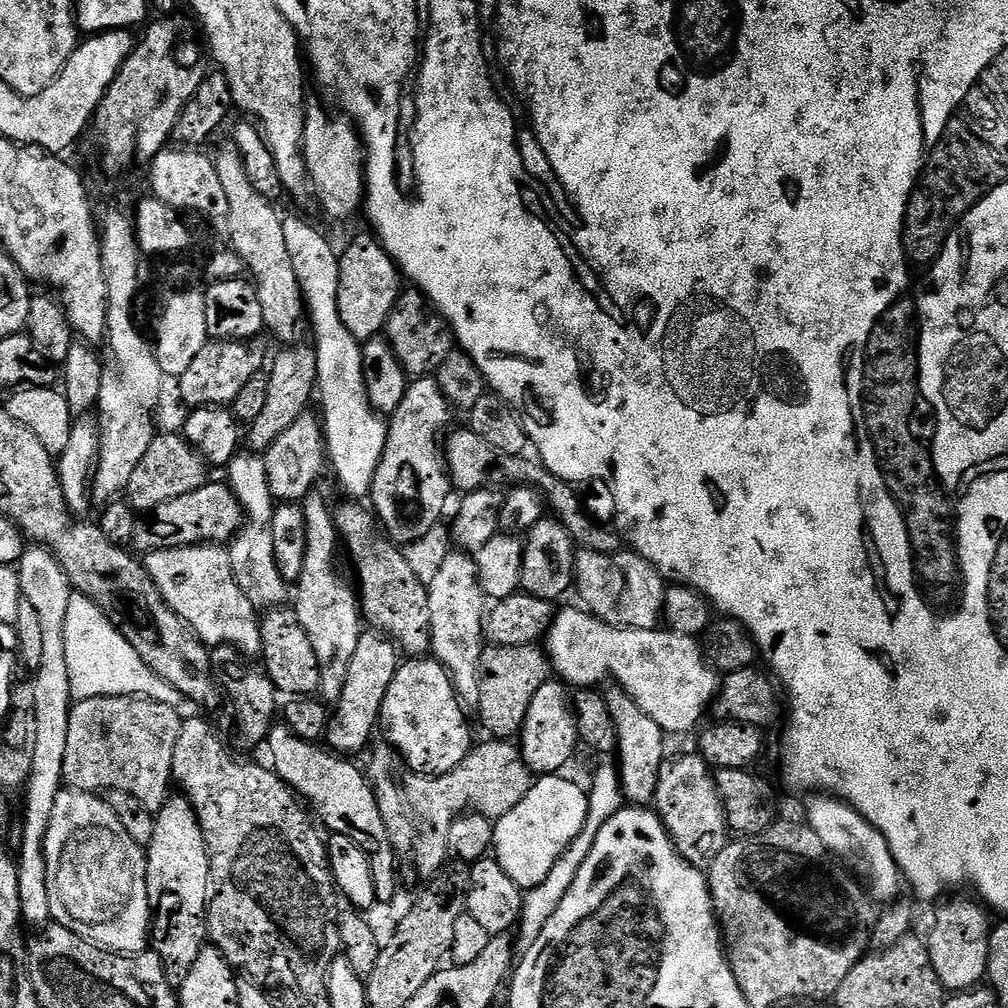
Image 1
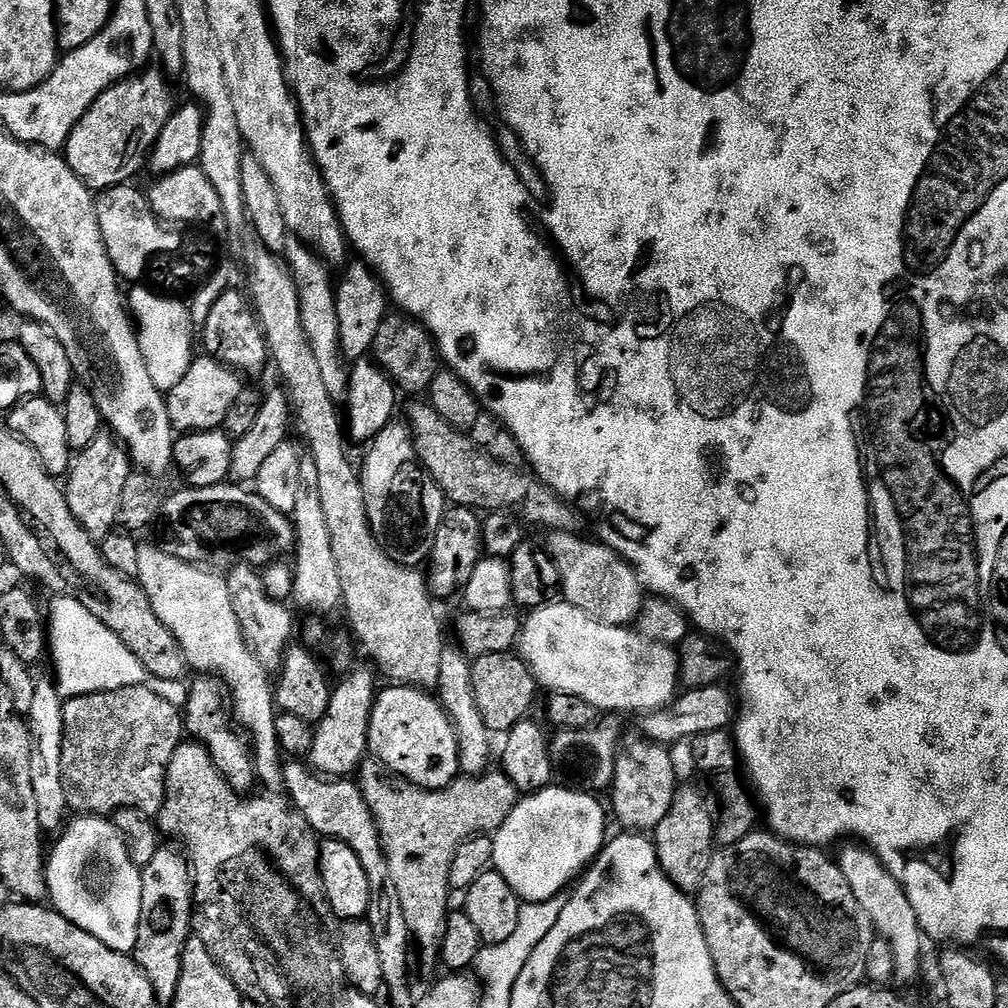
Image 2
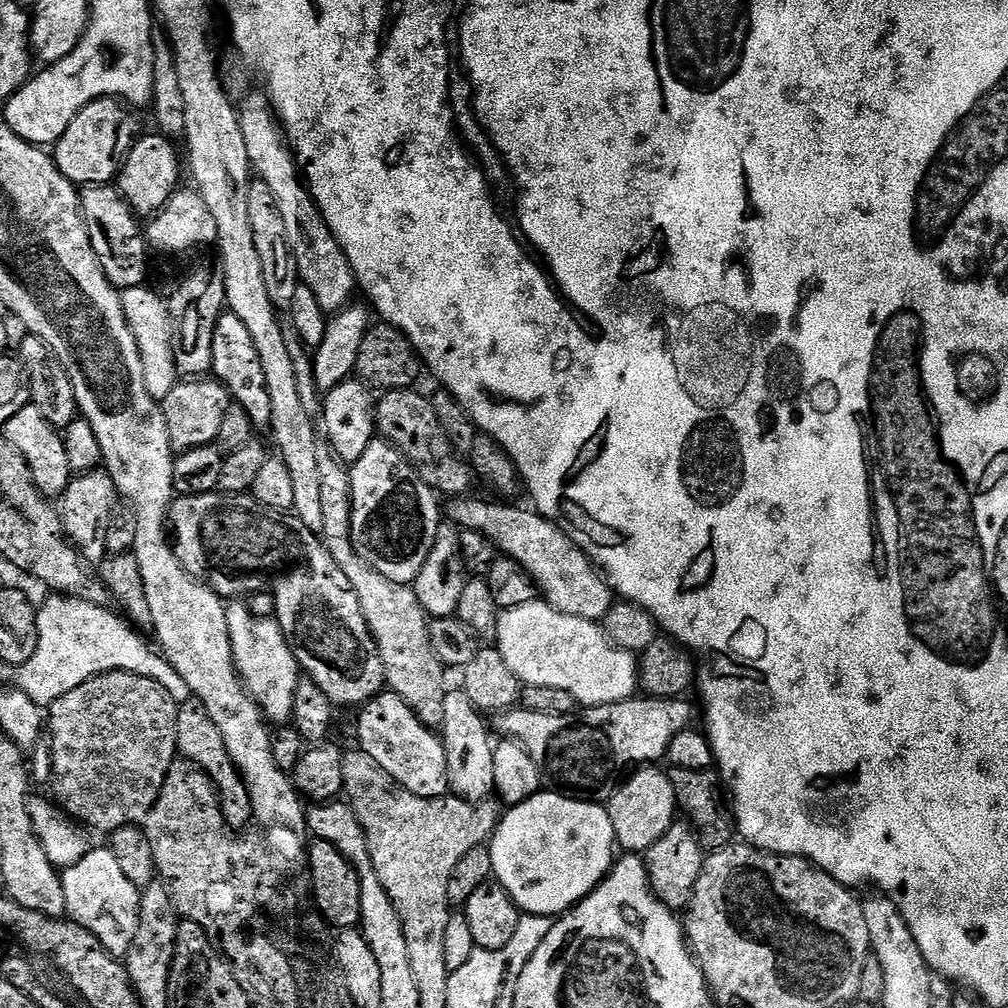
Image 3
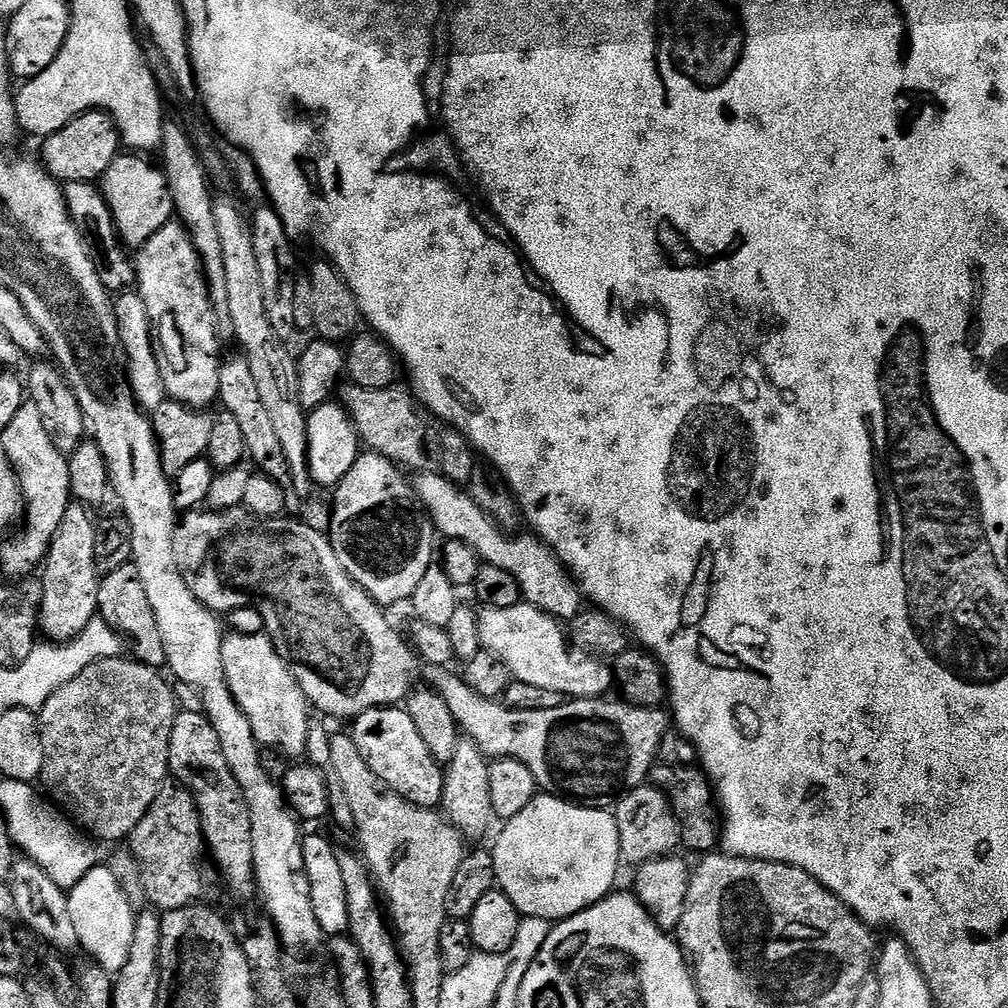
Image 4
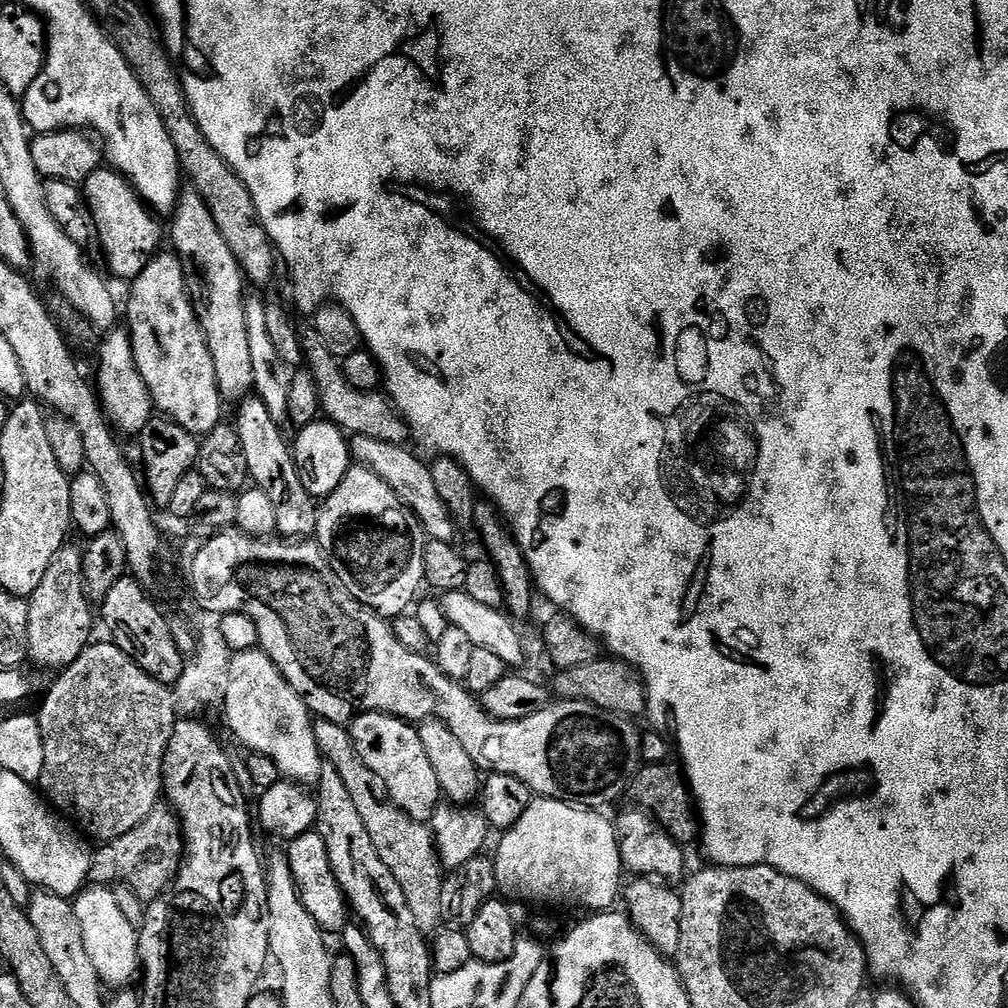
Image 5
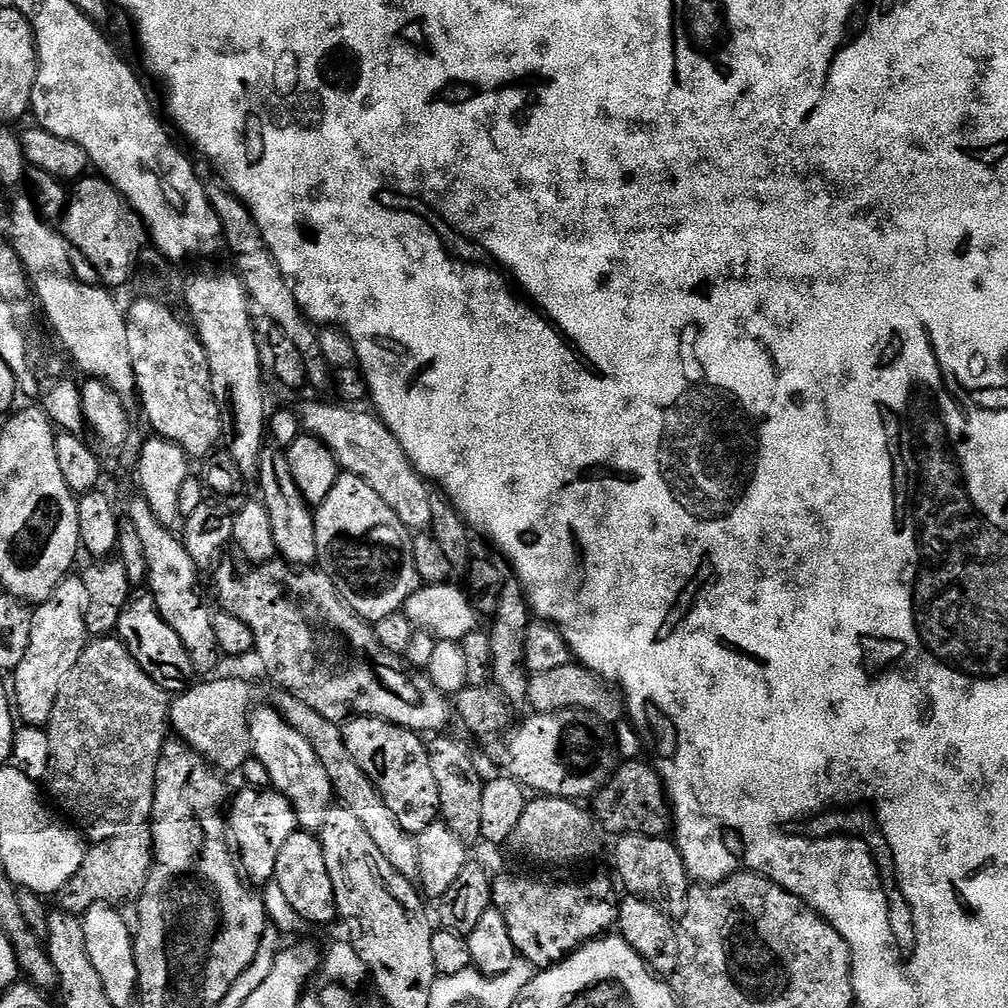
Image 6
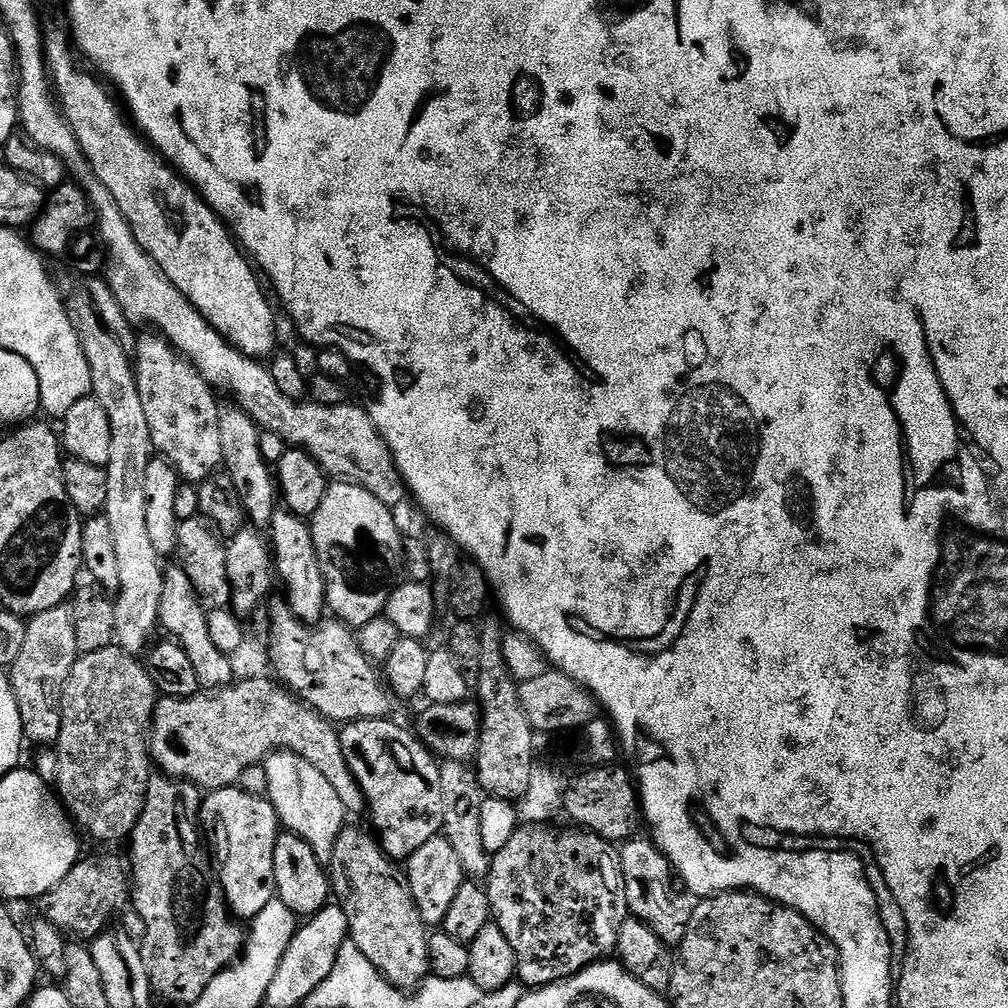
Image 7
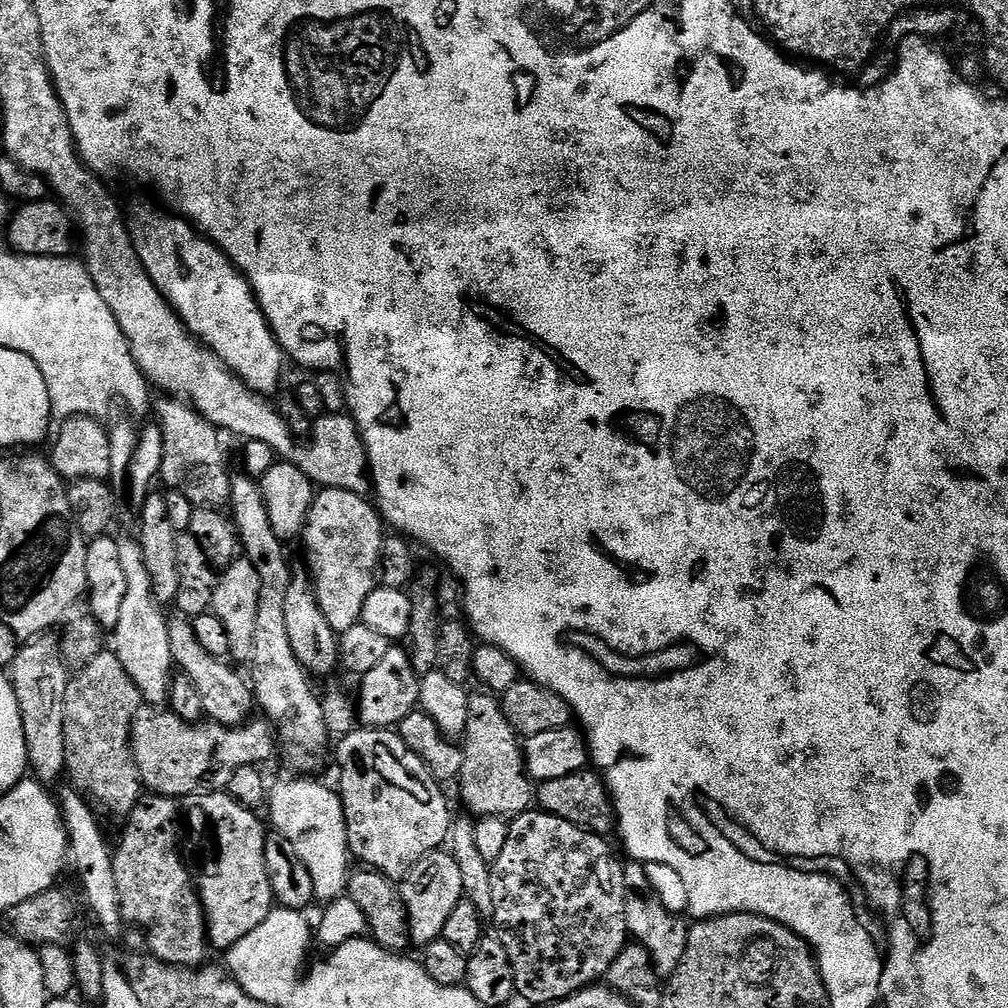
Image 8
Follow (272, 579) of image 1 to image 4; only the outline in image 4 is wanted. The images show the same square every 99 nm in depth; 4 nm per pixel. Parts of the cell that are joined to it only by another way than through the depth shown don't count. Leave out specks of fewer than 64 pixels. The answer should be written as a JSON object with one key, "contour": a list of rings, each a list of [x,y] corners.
{"contour":[[[229,631],[222,642],[222,666],[224,676],[228,679],[230,694],[234,694],[242,714],[250,718],[250,726],[254,730],[256,741],[265,748],[280,749],[289,758],[303,757],[308,750],[310,705],[302,686],[298,686],[294,678],[291,666],[280,657],[278,650],[272,645],[272,639],[267,634],[255,636]]]}

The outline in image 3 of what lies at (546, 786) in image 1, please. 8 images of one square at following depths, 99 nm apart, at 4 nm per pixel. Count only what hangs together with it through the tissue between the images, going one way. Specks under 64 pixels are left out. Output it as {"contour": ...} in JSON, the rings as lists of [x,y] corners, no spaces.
{"contour":[[[541,790],[526,802],[511,805],[501,815],[500,823],[496,825],[496,831],[492,834],[490,847],[492,849],[492,875],[495,883],[501,884],[510,894],[510,898],[514,898],[514,902],[520,907],[521,913],[529,916],[551,916],[553,918],[559,918],[565,912],[569,912],[571,908],[575,908],[580,901],[586,899],[604,881],[605,876],[612,870],[614,863],[612,851],[617,851],[618,845],[616,843],[616,835],[614,834],[614,826],[610,822],[610,814],[603,803],[574,800],[572,797],[563,795],[556,790]]]}

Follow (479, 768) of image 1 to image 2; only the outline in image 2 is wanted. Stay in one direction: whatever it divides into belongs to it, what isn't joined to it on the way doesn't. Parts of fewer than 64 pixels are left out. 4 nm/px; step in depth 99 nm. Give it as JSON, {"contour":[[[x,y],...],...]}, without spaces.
{"contour":[[[365,759],[360,765],[358,783],[366,806],[370,806],[374,822],[380,831],[386,862],[390,862],[390,875],[398,889],[398,902],[402,902],[402,914],[406,914],[406,926],[411,939],[420,947],[420,964],[424,968],[437,967],[442,938],[446,934],[446,922],[450,905],[450,862],[454,862],[454,850],[471,836],[495,834],[516,809],[518,793],[516,783],[503,770],[489,770],[480,776],[461,775],[445,788],[419,788],[406,778],[396,776],[375,759]]]}

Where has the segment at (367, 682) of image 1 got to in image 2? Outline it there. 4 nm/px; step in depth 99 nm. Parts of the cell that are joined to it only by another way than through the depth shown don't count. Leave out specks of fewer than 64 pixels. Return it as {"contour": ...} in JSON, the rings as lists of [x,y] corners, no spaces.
{"contour":[[[353,667],[341,679],[345,680],[333,687],[330,706],[326,706],[326,714],[319,724],[315,725],[316,737],[310,764],[319,775],[325,778],[355,777],[359,773],[360,765],[369,755],[370,714],[376,701],[378,683],[376,684],[377,673],[371,667],[368,668]]]}

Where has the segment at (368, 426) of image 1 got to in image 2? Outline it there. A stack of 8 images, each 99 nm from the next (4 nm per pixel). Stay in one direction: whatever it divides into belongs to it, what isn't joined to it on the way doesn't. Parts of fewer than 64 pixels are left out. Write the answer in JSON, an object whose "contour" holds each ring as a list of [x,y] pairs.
{"contour":[[[290,236],[284,247],[284,258],[289,265],[289,272],[298,290],[299,310],[302,315],[302,328],[309,339],[310,350],[313,351],[326,390],[333,400],[341,399],[348,388],[347,365],[340,353],[338,338],[337,304],[334,280],[331,271],[311,248],[306,247],[299,239]]]}

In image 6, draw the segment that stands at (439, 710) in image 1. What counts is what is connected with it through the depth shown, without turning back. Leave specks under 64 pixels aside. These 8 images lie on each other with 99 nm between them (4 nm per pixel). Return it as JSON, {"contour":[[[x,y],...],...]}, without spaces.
{"contour":[[[353,716],[343,721],[342,731],[350,758],[354,758],[354,762],[362,766],[366,778],[374,782],[402,830],[418,834],[426,830],[426,826],[437,823],[440,815],[438,782],[434,782],[434,774],[430,771],[425,741],[420,741],[423,739],[417,733],[373,716]]]}

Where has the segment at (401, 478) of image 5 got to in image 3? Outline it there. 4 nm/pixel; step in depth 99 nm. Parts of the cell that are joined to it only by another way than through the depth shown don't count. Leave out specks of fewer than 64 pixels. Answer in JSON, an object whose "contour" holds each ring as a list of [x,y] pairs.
{"contour":[[[456,498],[451,501],[452,504],[449,506],[447,505],[446,512],[450,515],[451,523],[455,524],[457,528],[463,530],[469,528],[470,530],[478,530],[478,534],[486,534],[486,538],[490,538],[492,543],[496,545],[497,549],[505,557],[511,558],[512,560],[518,562],[526,571],[530,574],[530,578],[534,583],[536,583],[539,595],[542,597],[545,604],[549,604],[554,610],[558,610],[562,614],[574,614],[574,618],[586,618],[587,620],[595,620],[597,622],[603,621],[604,615],[608,613],[610,609],[612,609],[612,605],[614,603],[614,593],[612,590],[612,585],[608,583],[605,575],[603,572],[600,571],[599,568],[596,567],[595,564],[592,563],[587,554],[579,548],[579,546],[574,543],[574,541],[569,538],[569,536],[564,533],[556,524],[552,524],[549,520],[545,518],[545,516],[540,515],[539,512],[535,510],[529,510],[527,512],[524,508],[512,508],[516,507],[513,506],[511,503],[508,502],[495,502],[496,504],[491,504],[488,500],[472,500],[473,498]]]}

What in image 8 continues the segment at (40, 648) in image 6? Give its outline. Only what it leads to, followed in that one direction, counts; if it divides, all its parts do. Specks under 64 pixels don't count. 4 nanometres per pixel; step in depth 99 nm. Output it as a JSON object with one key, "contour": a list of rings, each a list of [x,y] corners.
{"contour":[[[45,634],[29,640],[20,649],[10,666],[12,689],[18,698],[22,714],[22,734],[26,738],[26,754],[31,775],[45,786],[52,786],[66,772],[66,738],[64,737],[64,703],[70,673],[60,653],[60,642],[55,635]]]}

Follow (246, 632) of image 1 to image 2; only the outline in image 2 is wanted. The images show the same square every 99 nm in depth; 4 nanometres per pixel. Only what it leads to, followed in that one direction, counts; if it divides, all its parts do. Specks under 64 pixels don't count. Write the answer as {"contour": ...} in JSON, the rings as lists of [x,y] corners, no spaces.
{"contour":[[[141,547],[135,579],[146,590],[146,598],[150,598],[154,614],[158,614],[170,634],[178,638],[189,669],[196,674],[215,676],[228,689],[235,723],[250,737],[256,757],[257,781],[261,785],[283,785],[285,761],[278,734],[274,734],[278,715],[274,684],[242,634],[238,614],[234,614],[234,602],[230,602],[227,579],[211,567],[187,564],[185,560],[165,552],[163,547],[155,547]]]}

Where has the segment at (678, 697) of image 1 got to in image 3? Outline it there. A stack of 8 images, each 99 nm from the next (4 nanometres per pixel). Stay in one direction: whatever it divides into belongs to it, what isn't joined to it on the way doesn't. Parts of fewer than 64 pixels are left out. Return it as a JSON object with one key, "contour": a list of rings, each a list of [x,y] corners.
{"contour":[[[537,598],[534,602],[526,602],[526,606],[514,606],[513,608],[505,608],[497,615],[496,626],[494,629],[494,647],[500,651],[502,658],[506,658],[506,666],[510,666],[510,670],[514,670],[514,674],[519,678],[521,685],[524,686],[550,686],[551,688],[561,688],[567,690],[569,694],[574,694],[577,705],[593,708],[599,704],[617,704],[620,700],[630,700],[637,695],[638,692],[638,660],[635,655],[626,650],[622,650],[618,645],[613,644],[608,639],[607,632],[595,620],[587,620],[586,618],[574,618],[574,614],[562,614],[558,610],[554,610],[549,604],[545,604],[543,599]]]}

